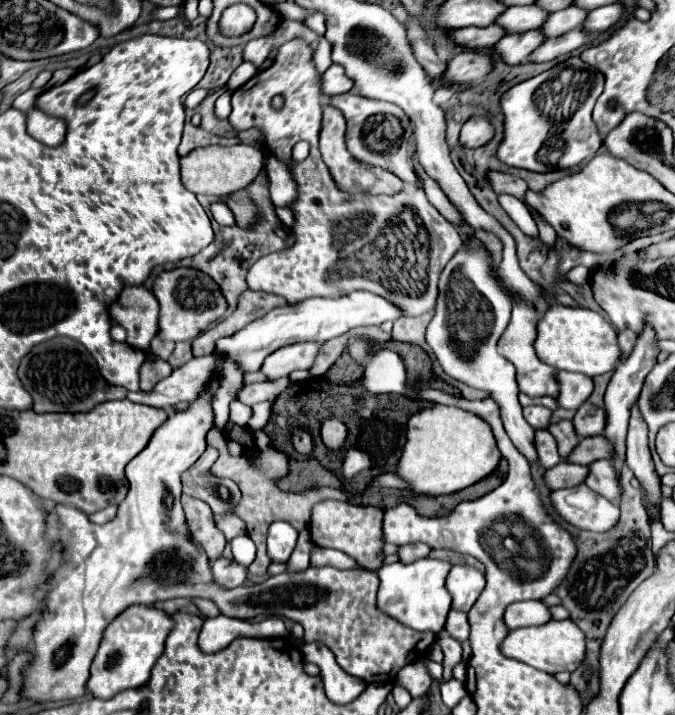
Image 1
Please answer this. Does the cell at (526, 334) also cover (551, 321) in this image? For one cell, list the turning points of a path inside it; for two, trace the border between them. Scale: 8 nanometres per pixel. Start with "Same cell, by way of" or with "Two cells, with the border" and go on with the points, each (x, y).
Two cells, with the border (543, 311), (538, 325), (538, 338), (535, 342), (536, 353), (540, 361), (558, 370)

